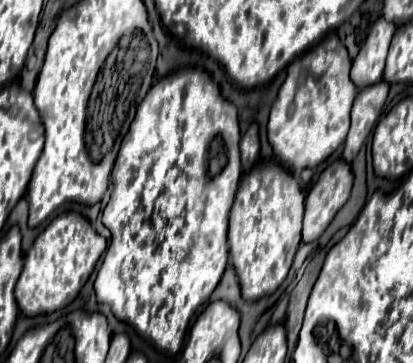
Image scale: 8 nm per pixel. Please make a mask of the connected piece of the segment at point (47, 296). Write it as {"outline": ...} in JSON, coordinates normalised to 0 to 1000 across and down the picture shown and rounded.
{"outline":[[[194,587],[140,592],[82,664],[58,708],[58,741],[39,780],[39,835],[63,873],[87,873],[102,862],[131,862],[169,840],[218,752],[228,747],[242,702],[257,686],[257,658],[242,653],[218,609]]]}

